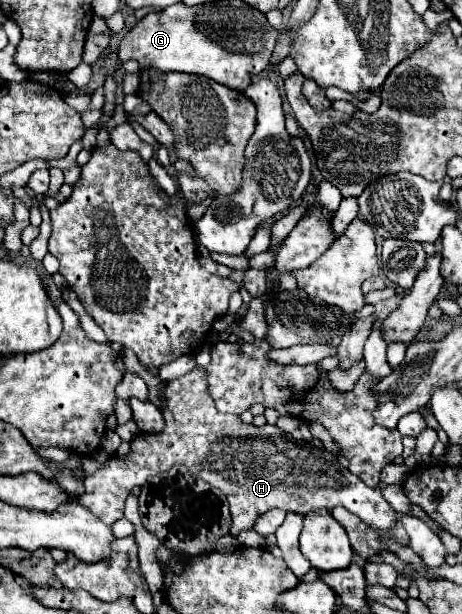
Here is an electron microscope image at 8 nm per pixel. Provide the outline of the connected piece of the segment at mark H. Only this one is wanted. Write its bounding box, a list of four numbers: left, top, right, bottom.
[79,366,397,536]

